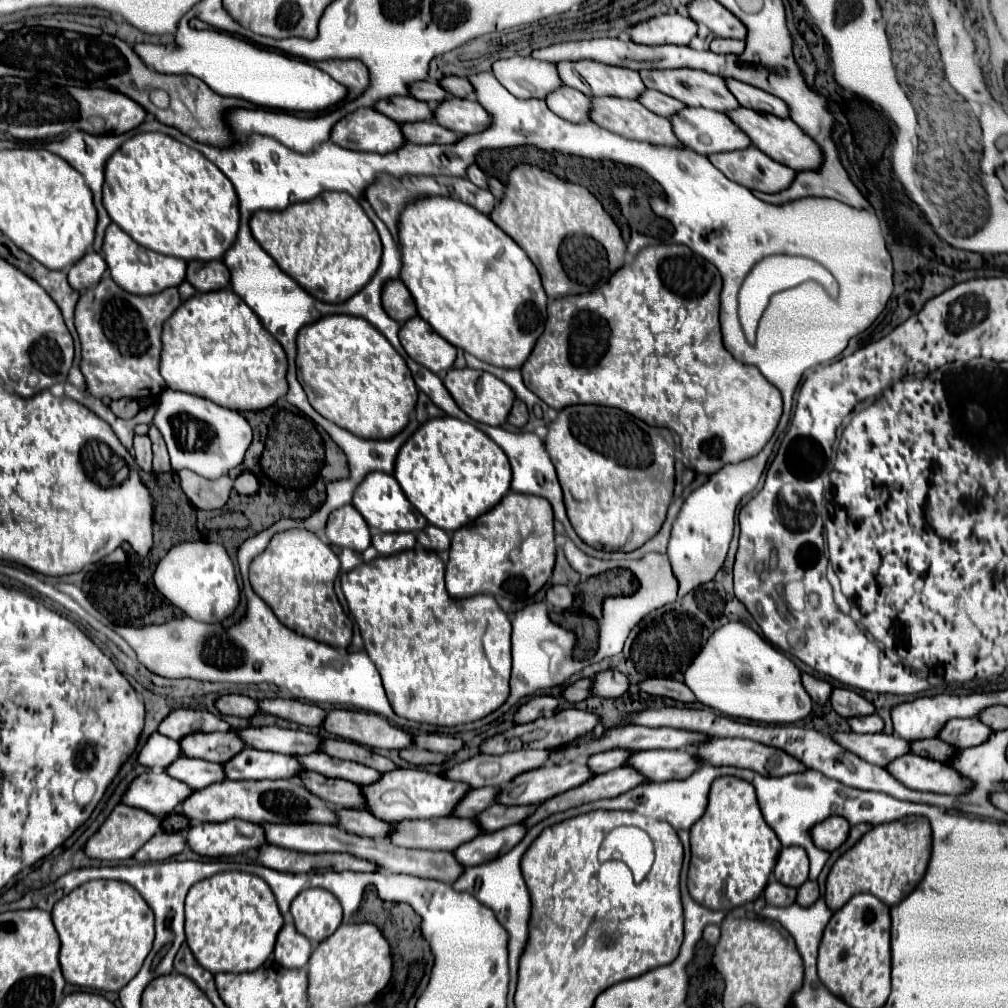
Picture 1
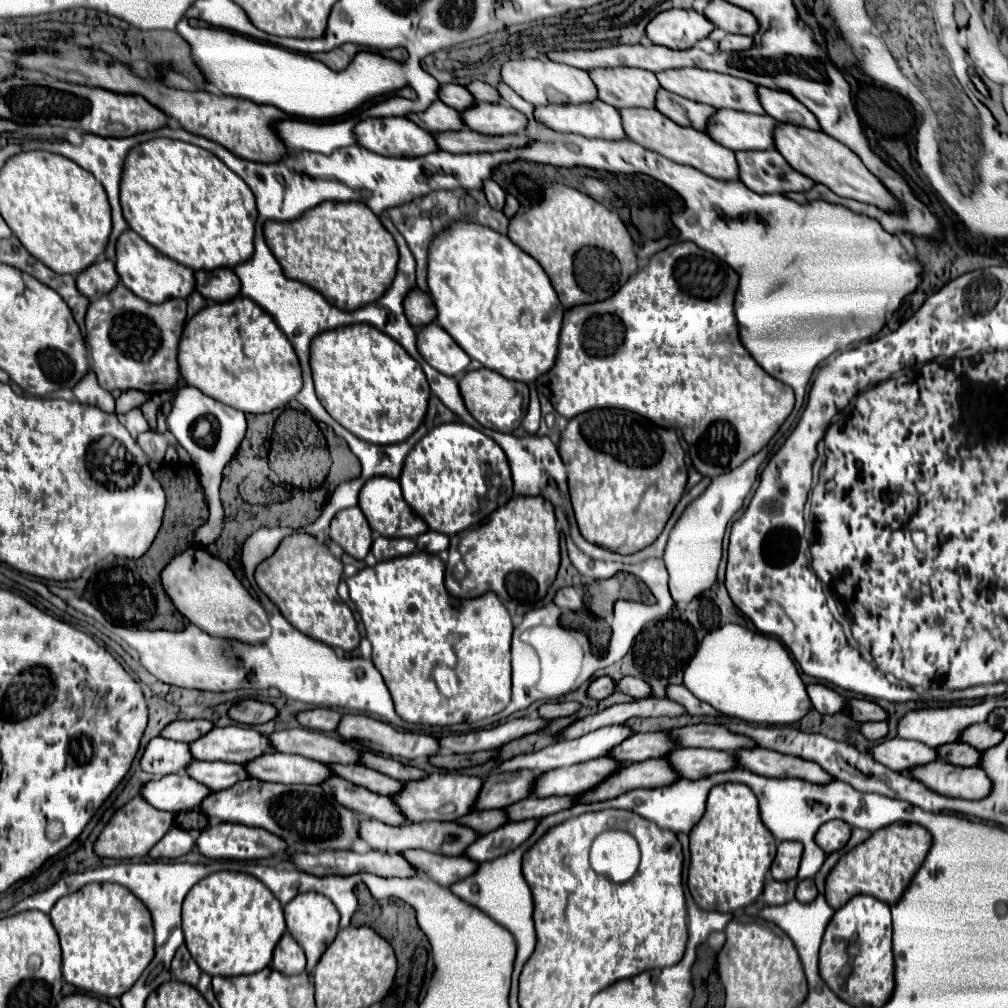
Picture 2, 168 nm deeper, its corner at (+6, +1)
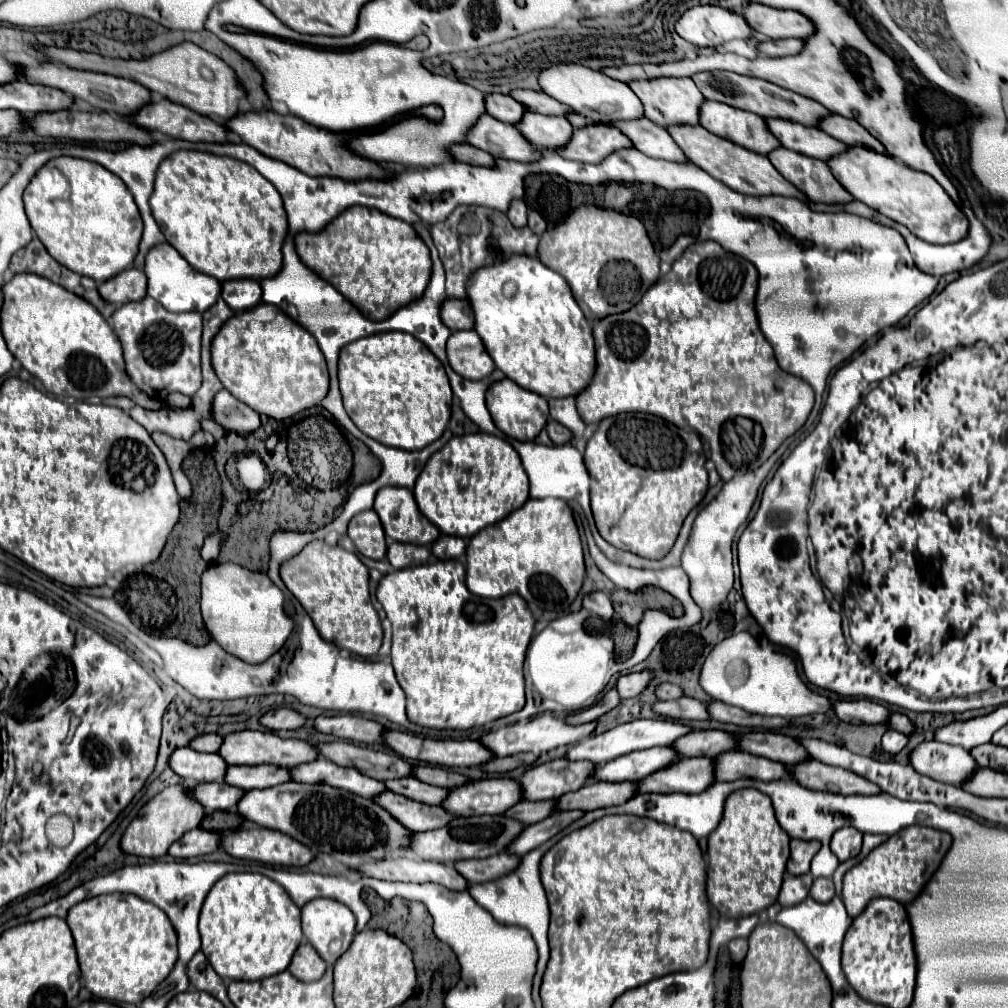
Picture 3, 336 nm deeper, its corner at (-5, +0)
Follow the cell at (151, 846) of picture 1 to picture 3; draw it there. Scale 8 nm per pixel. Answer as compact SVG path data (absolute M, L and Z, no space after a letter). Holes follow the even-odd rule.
M193 828L183 838L179 838L175 844L169 848L169 856L173 858L195 858L203 854L211 854L219 848L219 834L217 832L207 832L203 828Z

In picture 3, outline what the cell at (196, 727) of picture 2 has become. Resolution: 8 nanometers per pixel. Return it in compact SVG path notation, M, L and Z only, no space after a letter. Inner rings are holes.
M209 732L209 734L201 734L201 736L195 736L189 746L197 752L217 752L219 746L221 746L223 738L217 734L217 732Z

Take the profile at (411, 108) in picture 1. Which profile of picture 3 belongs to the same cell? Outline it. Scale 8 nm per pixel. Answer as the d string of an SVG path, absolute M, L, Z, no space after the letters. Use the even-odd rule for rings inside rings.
M489 114L477 118L477 122L467 132L467 144L489 152L491 156L507 158L507 160L537 160L541 154L529 144L523 136L519 136L517 128L511 124L503 124Z

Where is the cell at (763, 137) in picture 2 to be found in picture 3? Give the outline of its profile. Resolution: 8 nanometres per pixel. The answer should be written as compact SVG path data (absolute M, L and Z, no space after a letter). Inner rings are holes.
M765 118L765 122L767 122L767 130L779 140L783 148L789 148L805 156L827 160L829 156L835 156L847 148L839 140L833 140L825 132L811 126L795 124L783 118Z

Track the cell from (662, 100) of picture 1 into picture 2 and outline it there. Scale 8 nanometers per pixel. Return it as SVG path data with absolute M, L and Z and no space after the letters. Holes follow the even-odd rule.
M662 89L658 93L658 111L664 113L674 123L682 125L682 127L690 125L698 131L708 131L708 121L718 109L712 107L712 105L704 105L704 103L698 103L698 101L684 99L676 93Z

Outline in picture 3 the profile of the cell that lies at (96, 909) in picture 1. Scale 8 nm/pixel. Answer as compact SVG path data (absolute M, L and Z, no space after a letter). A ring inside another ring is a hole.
M101 894L75 904L67 912L67 924L77 946L77 960L85 988L97 998L111 1002L141 1002L171 972L177 956L177 936L165 912L135 894Z

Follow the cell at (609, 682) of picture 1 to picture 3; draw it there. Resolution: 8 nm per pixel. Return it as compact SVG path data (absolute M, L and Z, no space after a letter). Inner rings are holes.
M659 684L657 690L655 690L657 700L675 700L675 698L679 698L681 694L683 694L681 688L675 686L675 684Z

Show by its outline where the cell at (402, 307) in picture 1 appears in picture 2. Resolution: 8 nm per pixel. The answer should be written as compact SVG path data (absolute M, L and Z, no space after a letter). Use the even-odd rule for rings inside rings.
M420 289L410 291L410 295L404 301L404 309L406 309L408 321L416 329L422 329L422 327L426 327L426 323L436 321L436 307L432 307L430 295Z

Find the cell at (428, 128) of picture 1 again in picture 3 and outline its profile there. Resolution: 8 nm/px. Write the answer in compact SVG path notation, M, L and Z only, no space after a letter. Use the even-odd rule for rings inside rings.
M591 124L587 128L573 130L569 142L563 148L555 148L553 152L567 160L599 164L603 156L627 146L631 146L631 142L623 138L623 134L617 132L615 128L603 124Z

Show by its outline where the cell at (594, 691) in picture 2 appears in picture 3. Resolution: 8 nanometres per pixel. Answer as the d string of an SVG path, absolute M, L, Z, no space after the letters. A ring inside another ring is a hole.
M635 672L635 674L625 674L617 680L617 692L621 698L635 698L641 694L643 688L651 682L653 674L651 672Z

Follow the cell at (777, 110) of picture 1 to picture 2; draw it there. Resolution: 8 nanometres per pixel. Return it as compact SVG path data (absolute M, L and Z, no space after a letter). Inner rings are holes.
M760 87L758 95L760 95L760 101L762 101L766 113L772 115L774 119L780 119L782 123L792 123L798 127L808 127L808 129L820 131L818 119L796 97L784 93L784 91L766 89L766 87Z

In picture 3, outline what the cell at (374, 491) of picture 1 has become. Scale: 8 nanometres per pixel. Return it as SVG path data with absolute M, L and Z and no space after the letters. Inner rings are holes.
M385 486L375 496L375 512L381 518L383 530L397 542L429 546L439 538L439 528L431 524L417 508L409 488Z

